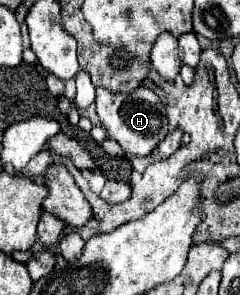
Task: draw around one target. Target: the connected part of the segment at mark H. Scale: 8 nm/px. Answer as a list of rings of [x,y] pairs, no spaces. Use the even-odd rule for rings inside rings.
[[[103,87],[97,89],[97,115],[101,119],[101,125],[107,129],[107,137],[117,141],[127,157],[135,155],[149,155],[161,139],[165,139],[167,131],[167,117],[165,107],[161,105],[159,97],[151,89],[137,89],[133,93],[117,93],[105,91]]]

